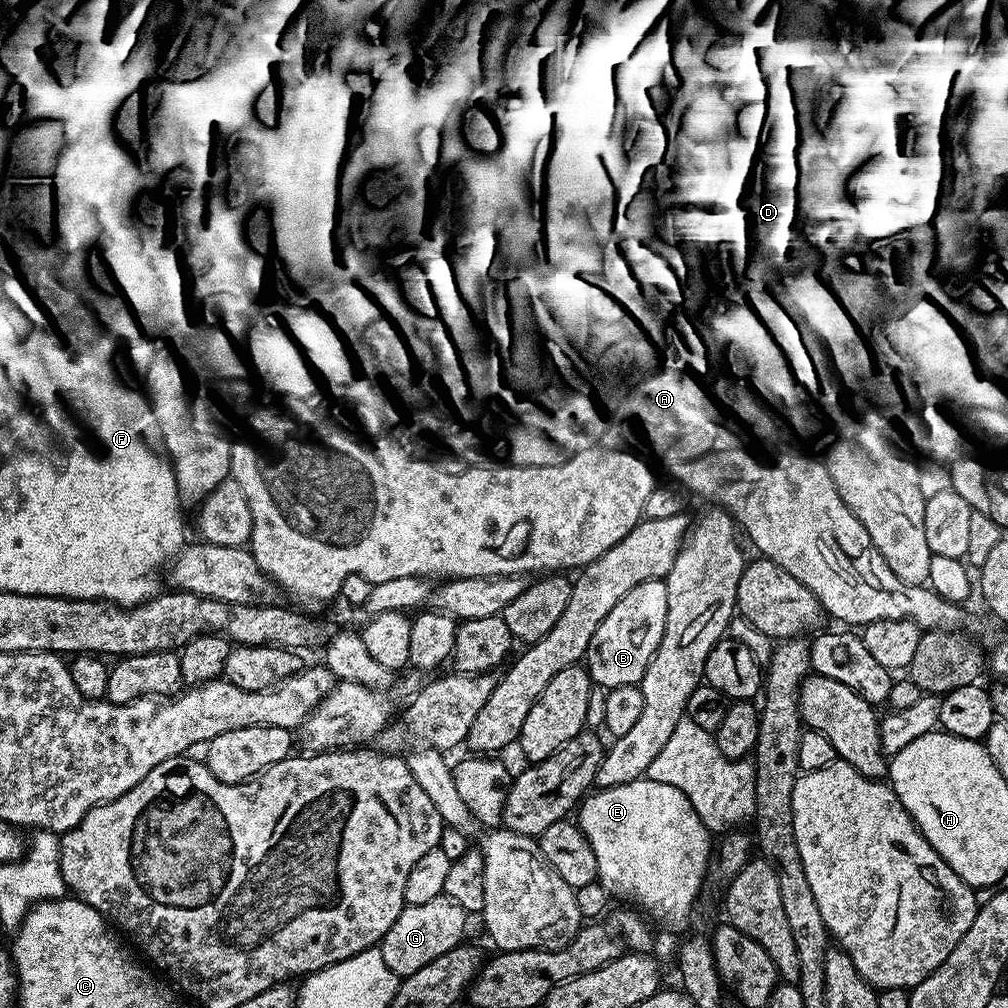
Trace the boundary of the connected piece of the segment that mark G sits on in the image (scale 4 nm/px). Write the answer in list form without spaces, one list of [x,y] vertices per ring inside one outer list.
[[[443,894],[430,898],[430,902],[422,902],[422,906],[405,906],[402,914],[398,914],[398,922],[386,930],[378,945],[382,958],[386,958],[386,966],[401,978],[414,974],[414,970],[422,970],[426,962],[434,962],[434,958],[446,954],[465,939],[464,920],[466,913],[462,906]]]

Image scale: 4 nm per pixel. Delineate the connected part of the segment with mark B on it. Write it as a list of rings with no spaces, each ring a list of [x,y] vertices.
[[[664,580],[642,582],[618,598],[614,610],[602,618],[598,630],[594,630],[594,638],[590,638],[586,667],[593,685],[605,690],[639,685],[646,674],[646,666],[650,666],[650,658],[654,658],[658,650],[658,642],[662,642],[667,609],[668,585]]]

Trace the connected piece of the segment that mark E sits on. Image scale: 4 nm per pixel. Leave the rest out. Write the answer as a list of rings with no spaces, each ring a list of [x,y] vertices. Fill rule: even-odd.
[[[641,778],[634,782],[626,782],[626,786],[602,788],[585,795],[578,805],[579,812],[578,823],[582,834],[586,834],[591,848],[594,849],[594,858],[598,858],[598,883],[608,891],[609,897],[616,899],[617,896],[620,900],[629,900],[632,903],[629,905],[635,906],[641,913],[651,917],[653,921],[656,919],[668,932],[687,933],[689,931],[688,919],[691,918],[692,911],[696,908],[696,899],[699,898],[700,891],[704,888],[704,879],[710,876],[710,865],[714,860],[713,833],[708,825],[704,823],[701,816],[694,810],[694,806],[690,806],[690,798],[686,798],[686,794],[682,794],[682,790],[674,790],[674,786],[666,786],[666,782],[654,782],[647,778]]]

